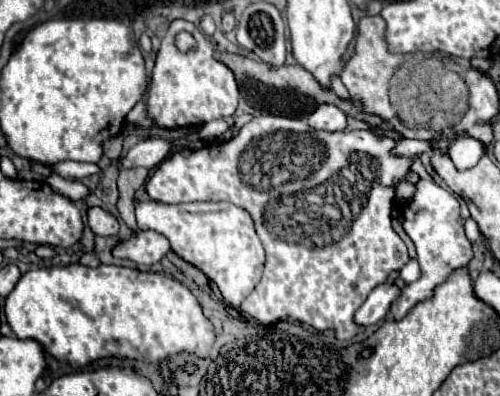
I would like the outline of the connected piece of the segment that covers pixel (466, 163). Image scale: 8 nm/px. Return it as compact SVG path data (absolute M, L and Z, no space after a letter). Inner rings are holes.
M472 137L470 139L456 139L448 147L448 155L454 161L457 169L470 169L484 155L484 145L480 145L480 141L472 139Z

